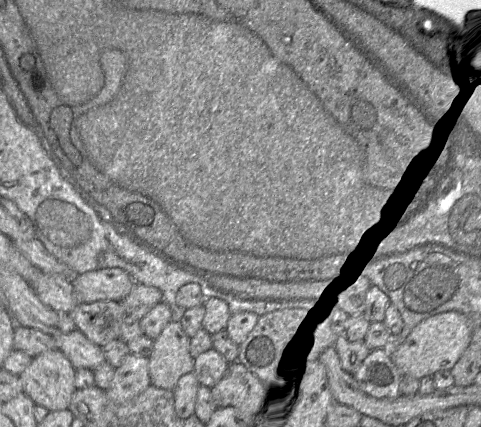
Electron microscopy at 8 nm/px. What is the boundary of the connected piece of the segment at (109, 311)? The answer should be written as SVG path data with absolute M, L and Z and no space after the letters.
M96 301L77 304L68 313L76 325L91 342L103 346L118 339L126 311L118 301Z

